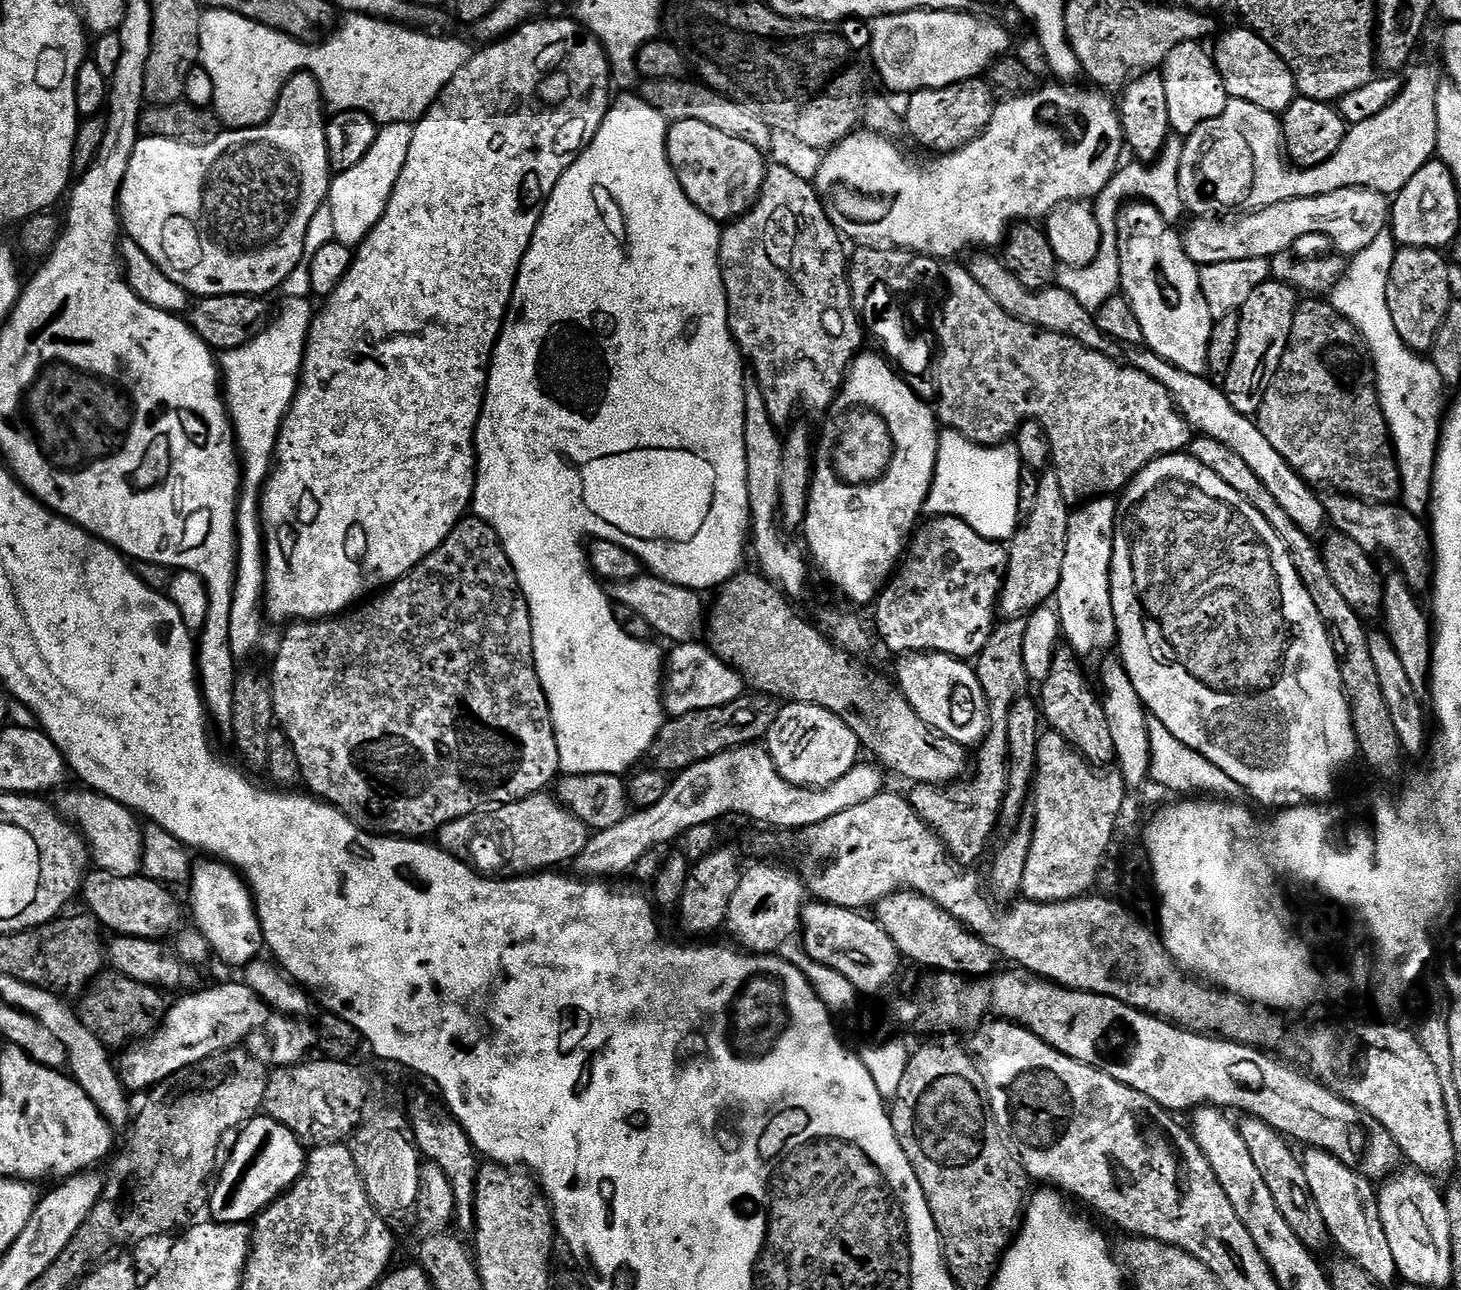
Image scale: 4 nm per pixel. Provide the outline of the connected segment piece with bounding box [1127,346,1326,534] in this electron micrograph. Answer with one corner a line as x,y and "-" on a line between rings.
1132,346
1127,349
1127,352
1127,363
1139,372
1144,372
1150,378
1154,378
1162,386
1166,386
1166,390
1176,401
1180,415
1199,435
1214,438
1218,442
1222,442
1222,446
1230,446
1230,450
1234,450
1234,454
1238,454
1238,458
1242,458
1242,462
1246,462
1246,466
1250,466
1250,470
1254,470
1254,474
1258,476
1262,486
1274,496
1278,506
1282,506
1282,510
1286,510
1286,514
1303,532
1316,534
1316,531
1326,524
1323,499
1319,495
1316,497
1312,493
1315,491
1310,487
1308,481
1303,480
1286,463
1282,454
1278,454
1278,450
1274,450
1274,446
1270,446
1270,442
1266,442
1266,434
1262,434
1259,423
1251,416
1238,414
1238,410
1234,410
1234,406
1230,406
1228,395
1224,393
1223,387
1216,385
1215,388
1211,384
1211,382
1213,383
1211,379
1182,371
1178,366
1166,362
1166,358
1162,358
1147,346

